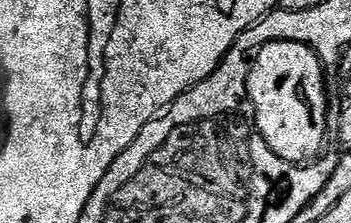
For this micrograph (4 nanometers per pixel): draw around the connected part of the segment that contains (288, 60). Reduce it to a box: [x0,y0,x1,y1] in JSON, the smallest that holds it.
[247,41,327,164]

